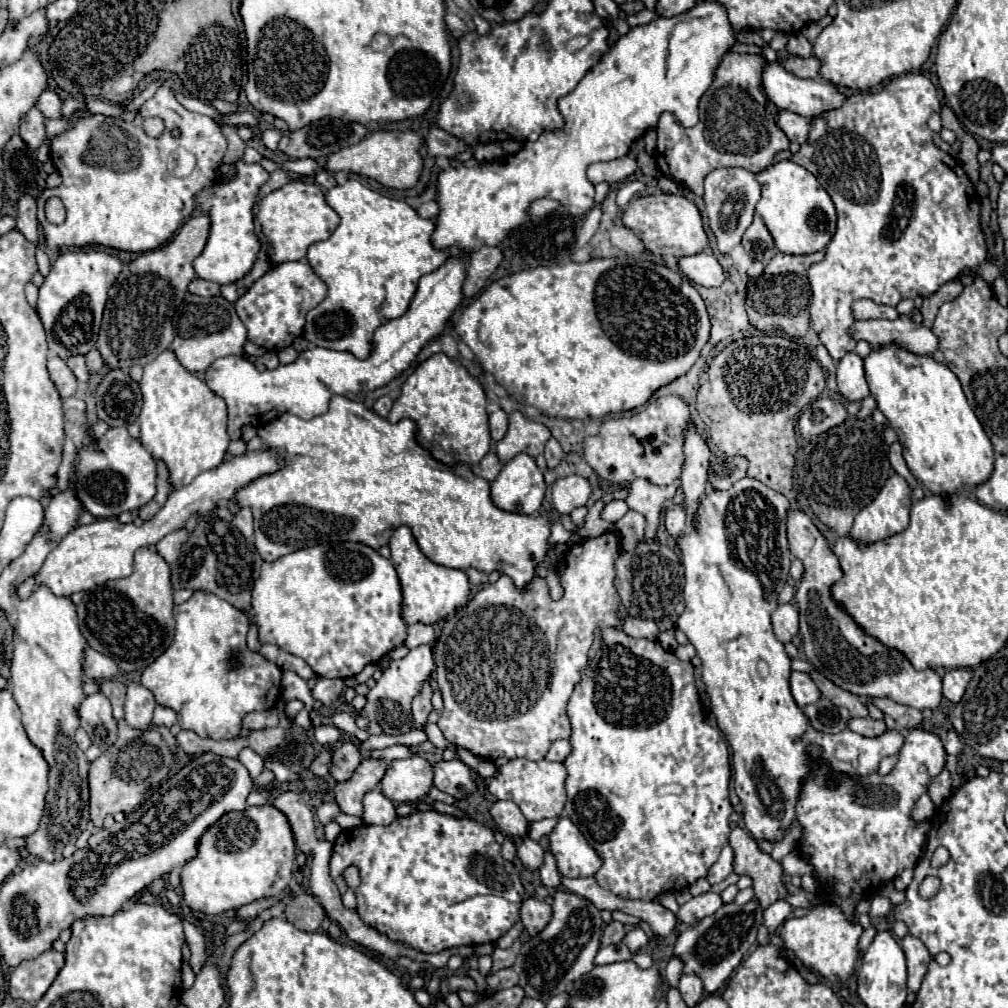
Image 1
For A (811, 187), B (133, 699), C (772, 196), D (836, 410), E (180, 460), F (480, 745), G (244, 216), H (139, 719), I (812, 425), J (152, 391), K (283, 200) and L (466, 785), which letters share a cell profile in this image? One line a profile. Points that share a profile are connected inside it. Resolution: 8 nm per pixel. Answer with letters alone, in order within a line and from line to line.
A C
B H
D I
E J
F
G
K
L

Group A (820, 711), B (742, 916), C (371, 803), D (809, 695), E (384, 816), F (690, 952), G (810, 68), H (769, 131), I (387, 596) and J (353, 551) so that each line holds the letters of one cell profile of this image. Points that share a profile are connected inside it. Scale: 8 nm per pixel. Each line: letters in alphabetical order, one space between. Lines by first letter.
A
B F
C E
D
G
H
I J

